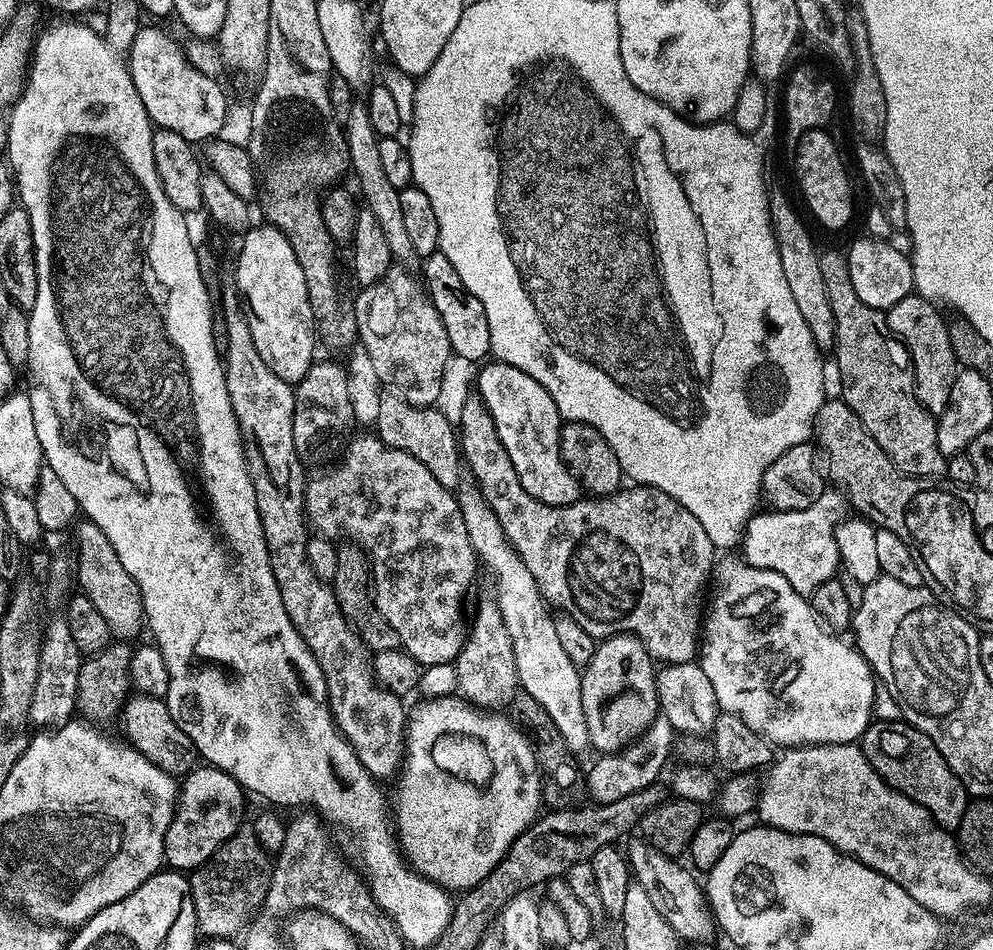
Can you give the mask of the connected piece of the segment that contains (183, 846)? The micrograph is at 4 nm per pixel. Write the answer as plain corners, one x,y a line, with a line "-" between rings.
193,767
178,788
176,812
166,830
164,864
172,870
195,870
203,866
245,823
246,793
240,783
221,768

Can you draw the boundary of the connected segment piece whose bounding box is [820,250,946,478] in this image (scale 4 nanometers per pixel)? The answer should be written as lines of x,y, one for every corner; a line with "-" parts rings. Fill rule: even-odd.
821,251
820,265
826,286
826,298
830,298
830,310
834,312
834,353
836,352
836,368
840,371
839,395
846,402
846,406
850,406
850,410
858,414
870,438
874,438
874,442
878,442
878,446
886,450
886,454
892,459
894,466
898,466
900,472
905,472
907,476
943,477
946,472
946,458
938,450
937,417
931,416
918,402
912,360
904,349
904,343
892,335
888,317
881,309
866,306
866,302
858,298
854,291
854,282
850,282
848,257
843,251

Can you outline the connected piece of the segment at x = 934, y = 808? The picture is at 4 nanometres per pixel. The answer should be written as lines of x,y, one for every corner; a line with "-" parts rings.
881,720
868,725
862,737
862,747
870,766
892,788
909,796
928,811
942,828
956,830
968,808
970,797
964,783
950,770
946,758
934,746
934,742
924,732
919,732
913,724
900,720

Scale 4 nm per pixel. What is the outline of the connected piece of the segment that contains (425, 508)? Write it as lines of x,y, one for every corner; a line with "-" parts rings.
375,434
369,436
356,436
348,444
348,449
344,452
344,457
337,462
333,468
328,468
325,472
320,472
316,477
309,479
304,485
304,510
306,520
317,533
328,538
336,538
340,531
344,531
349,536
353,545
363,548
365,556
368,557
370,565
370,587
372,589
372,601
376,604
377,610
394,626
394,634
398,634
400,647
405,652
410,653
413,658
422,666
446,663
451,664
460,653
466,635
466,618
464,620
461,609
464,606
464,595
468,592
468,586
476,574
478,567
478,557
474,546
470,542
470,534
466,534
466,522
462,518
459,499
454,495
453,489
442,486
418,458
406,454
402,450
392,448
388,444
383,444
380,437

